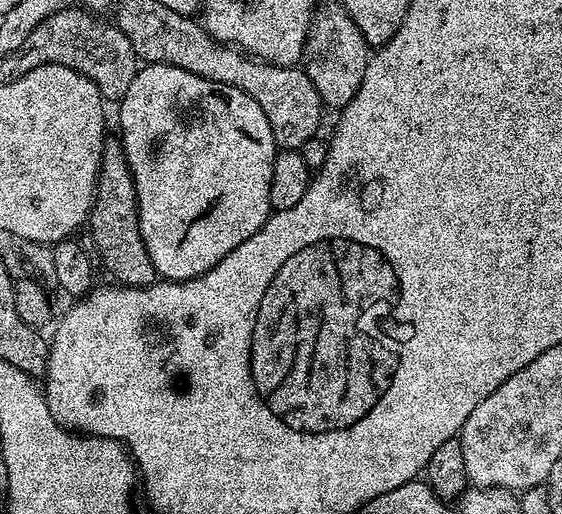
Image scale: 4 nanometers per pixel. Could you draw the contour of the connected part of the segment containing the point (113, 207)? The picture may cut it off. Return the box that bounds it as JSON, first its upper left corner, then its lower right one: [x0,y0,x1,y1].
[88,139,156,288]

